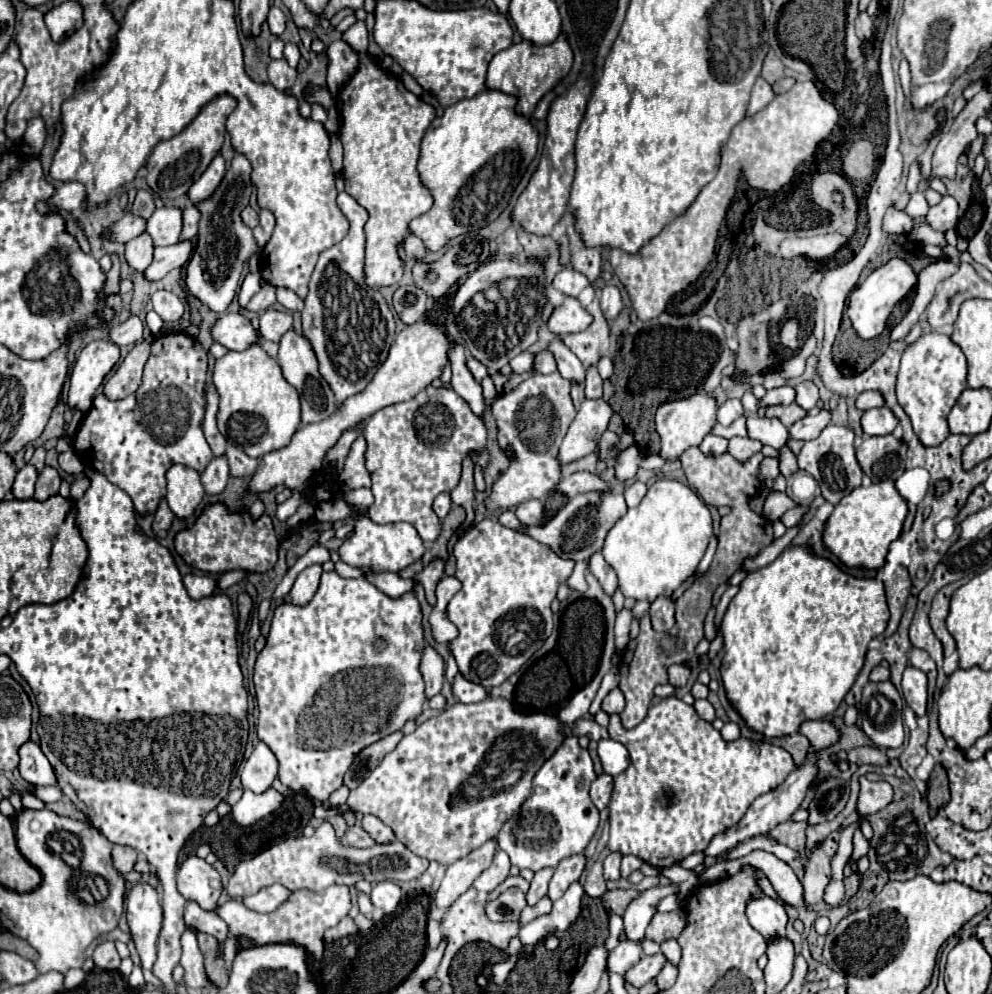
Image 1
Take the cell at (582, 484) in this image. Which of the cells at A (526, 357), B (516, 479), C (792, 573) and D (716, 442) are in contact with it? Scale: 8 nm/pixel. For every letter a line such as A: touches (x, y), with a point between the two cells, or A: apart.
A: apart
B: touches (556, 484)
C: apart
D: apart

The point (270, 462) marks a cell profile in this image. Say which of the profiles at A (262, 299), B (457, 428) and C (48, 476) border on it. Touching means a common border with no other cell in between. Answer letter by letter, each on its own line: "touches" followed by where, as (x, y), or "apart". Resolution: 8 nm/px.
A: apart
B: touches (394, 404)
C: apart

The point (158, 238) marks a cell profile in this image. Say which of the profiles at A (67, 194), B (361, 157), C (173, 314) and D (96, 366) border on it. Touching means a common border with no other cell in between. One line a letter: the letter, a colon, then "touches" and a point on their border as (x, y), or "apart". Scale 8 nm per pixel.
A: apart
B: apart
C: apart
D: apart

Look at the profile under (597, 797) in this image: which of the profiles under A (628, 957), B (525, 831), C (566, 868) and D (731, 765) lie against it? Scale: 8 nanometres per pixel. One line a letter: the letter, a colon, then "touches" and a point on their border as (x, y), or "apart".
A: apart
B: touches (590, 797)
C: apart
D: touches (611, 794)

